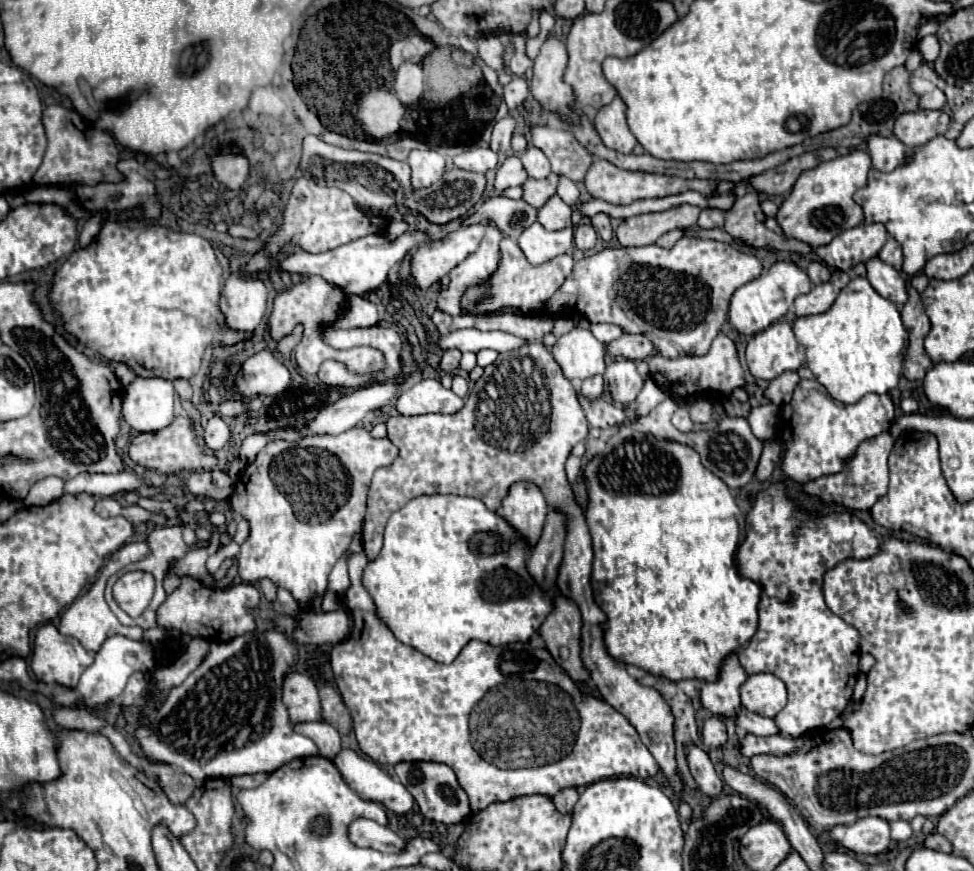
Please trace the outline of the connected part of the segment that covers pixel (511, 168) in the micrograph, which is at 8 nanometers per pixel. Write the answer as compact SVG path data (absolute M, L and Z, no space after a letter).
M512 155L508 157L496 171L496 181L494 181L494 187L498 193L502 193L504 189L508 187L516 187L516 185L522 185L524 181L528 179L528 173L526 169L522 167L522 161Z

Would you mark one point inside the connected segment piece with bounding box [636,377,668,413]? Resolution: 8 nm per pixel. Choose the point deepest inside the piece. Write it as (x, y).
(651, 395)

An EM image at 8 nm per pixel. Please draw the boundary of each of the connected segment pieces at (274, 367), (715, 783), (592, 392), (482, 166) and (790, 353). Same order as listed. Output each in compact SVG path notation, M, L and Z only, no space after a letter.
M260 351L252 355L240 369L236 379L236 393L250 395L278 395L292 385L290 369L274 359L270 351Z
M690 745L690 747L686 747L686 753L688 753L690 773L696 779L698 789L702 793L706 793L708 797L718 797L722 793L722 779L716 773L706 751L702 751L702 747L698 747L698 745Z
M602 375L584 379L582 385L580 385L580 393L582 393L586 399L590 399L590 401L600 399L602 393L604 393L604 379L602 379Z
M482 147L482 149L474 149L474 151L468 151L468 153L454 157L454 163L466 171L486 173L490 169L496 169L498 153L494 153L490 147Z
M778 321L754 335L746 347L746 363L756 379L772 381L784 371L796 371L806 363L806 351L794 337L792 325Z

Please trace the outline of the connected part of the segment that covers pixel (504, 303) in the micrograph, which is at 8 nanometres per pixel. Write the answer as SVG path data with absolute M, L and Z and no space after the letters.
M504 237L500 241L498 269L494 271L494 275L490 275L490 279L486 279L486 283L480 283L478 287L470 287L470 291L462 295L462 315L488 317L506 307L518 309L520 315L538 315L546 311L546 303L558 291L558 287L562 287L566 277L570 277L572 267L574 267L574 261L570 255L560 255L540 267L534 267L526 261L518 243L510 237Z

